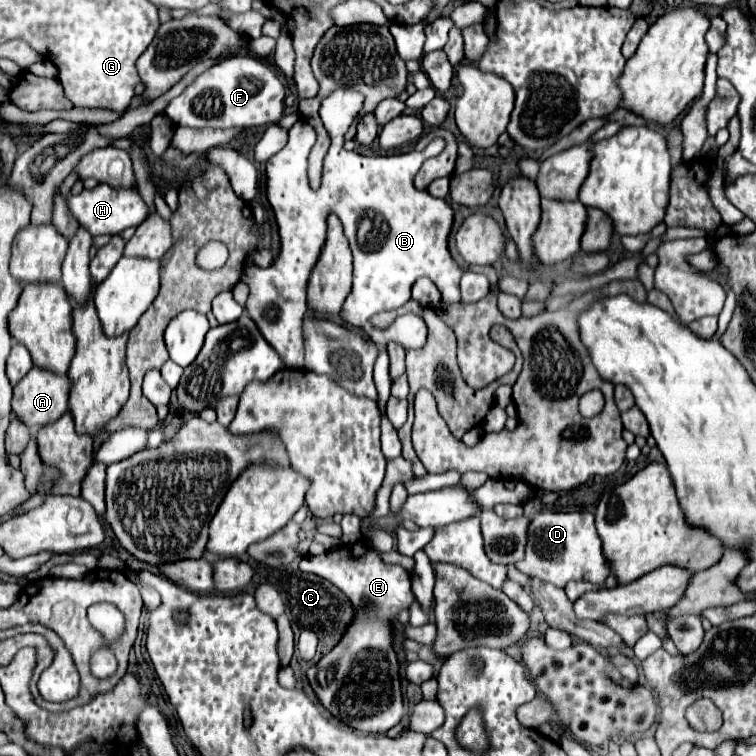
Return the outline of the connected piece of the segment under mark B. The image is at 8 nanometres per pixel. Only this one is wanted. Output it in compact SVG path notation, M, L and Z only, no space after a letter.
M299 119L288 131L286 147L268 159L266 163L268 189L266 191L268 191L268 201L274 209L274 215L280 227L282 249L280 249L280 257L268 269L250 265L248 269L244 269L244 275L242 275L242 281L250 287L250 297L246 301L248 315L256 321L264 339L276 349L282 363L294 369L300 369L304 365L302 317L308 309L306 307L306 283L308 283L310 269L314 267L316 257L320 255L320 247L326 239L326 217L330 213L336 213L342 225L346 225L346 237L350 241L350 249L354 258L352 288L340 312L341 318L354 327L362 327L376 345L382 345L382 331L370 323L370 317L404 305L418 277L426 275L436 283L436 287L442 293L442 303L460 301L458 283L462 277L462 269L452 261L448 253L448 233L452 227L454 211L450 203L446 203L444 199L432 197L428 191L418 191L412 183L424 159L434 157L444 149L444 139L436 137L432 143L428 143L426 151L410 151L410 153L390 155L390 157L382 157L382 155L366 157L354 151L346 151L342 143L342 135L334 135L330 138L332 145L324 157L324 169L322 169L322 179L320 179L318 189L312 189L310 179L308 179L308 155L316 141L316 132L308 122Z

